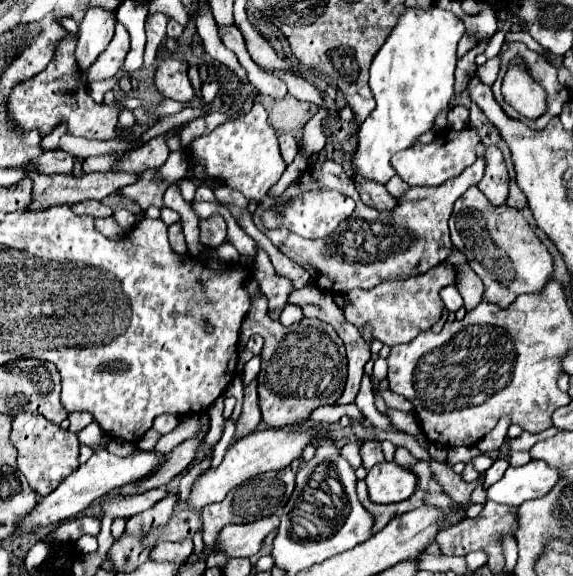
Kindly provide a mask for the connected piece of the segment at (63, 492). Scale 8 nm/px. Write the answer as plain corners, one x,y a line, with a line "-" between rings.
97,422
83,428
77,436
80,445
93,448
93,456
85,464
81,464
71,476
67,476
51,494
47,494
47,496
43,496
43,500
39,500
39,504
23,518
23,530
25,532
31,532
33,528
39,528
39,526
49,526
49,524
57,524
61,520
69,520
69,518
79,516
97,498
105,496
107,492
111,492
119,486
143,480
145,476
157,472
157,468
165,462
165,454
155,452
155,450
137,450
133,456
125,456
125,458
117,458
117,456
109,454
101,446
103,430
99,428

